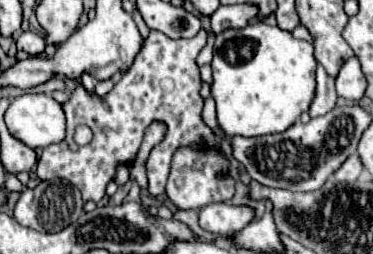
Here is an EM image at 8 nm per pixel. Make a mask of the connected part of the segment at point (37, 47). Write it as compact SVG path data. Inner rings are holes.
M24 31L24 33L18 37L16 45L18 45L20 51L24 51L24 53L28 53L28 55L38 55L38 53L44 53L44 49L46 49L44 39L42 39L40 35L32 33L32 31Z

